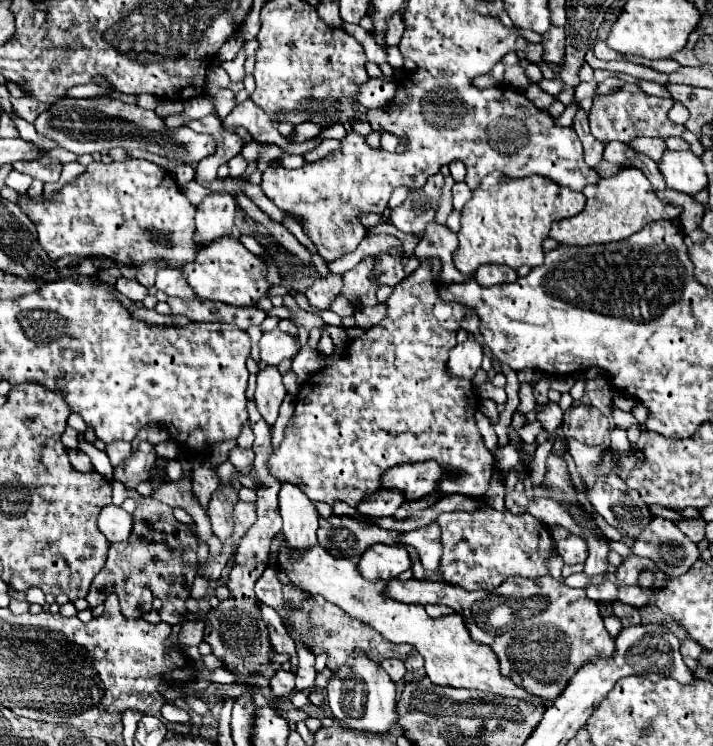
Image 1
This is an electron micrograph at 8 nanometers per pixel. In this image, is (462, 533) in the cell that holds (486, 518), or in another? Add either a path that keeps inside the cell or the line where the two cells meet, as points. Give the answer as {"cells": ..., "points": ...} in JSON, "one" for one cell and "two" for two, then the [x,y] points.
{"cells":"one","points":[[471,536]]}

